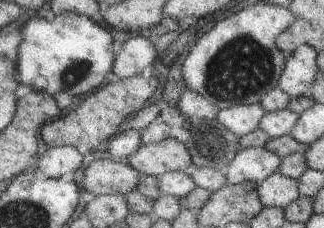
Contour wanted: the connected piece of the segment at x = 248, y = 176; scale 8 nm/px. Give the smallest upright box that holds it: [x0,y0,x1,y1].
[223,147,280,185]

